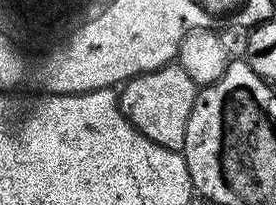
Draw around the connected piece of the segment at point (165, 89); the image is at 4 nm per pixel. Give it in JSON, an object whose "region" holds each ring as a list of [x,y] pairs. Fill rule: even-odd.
{"region":[[[179,64],[161,66],[158,70],[129,79],[121,87],[120,105],[130,123],[148,140],[169,150],[181,151],[188,132],[188,116],[192,116],[199,89]]]}

